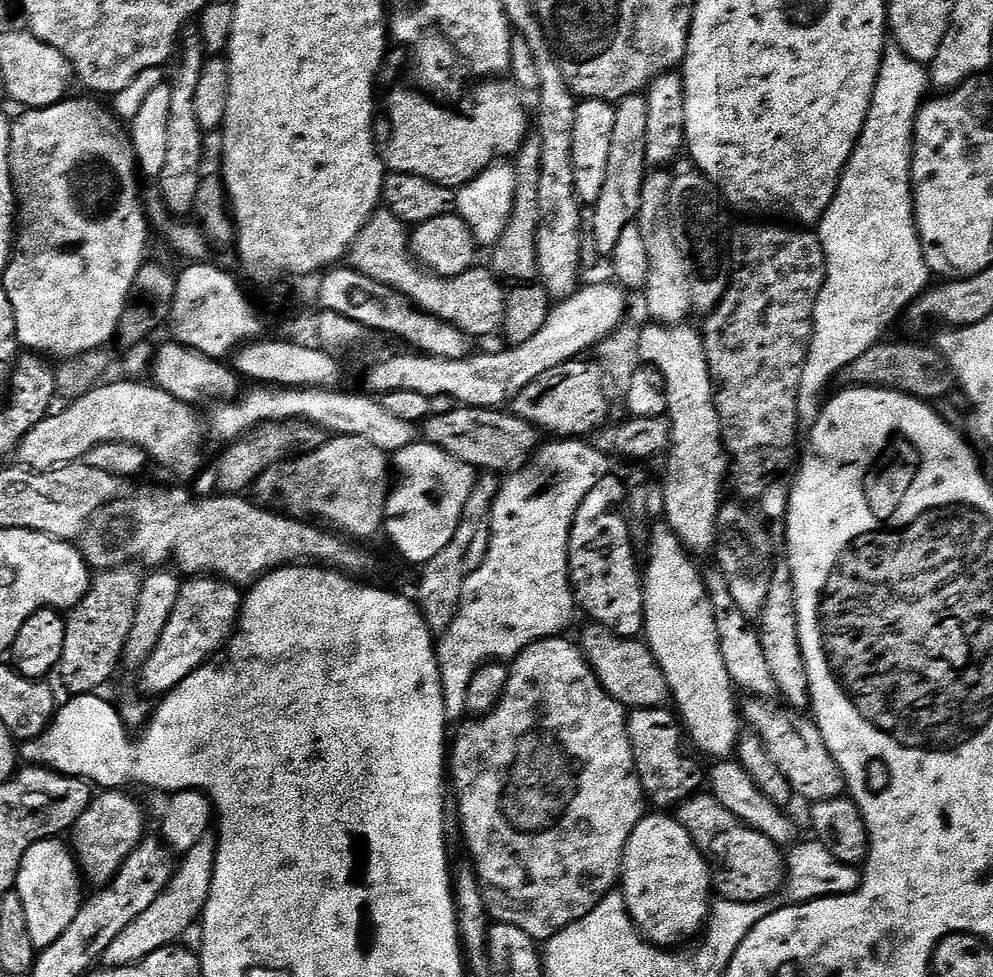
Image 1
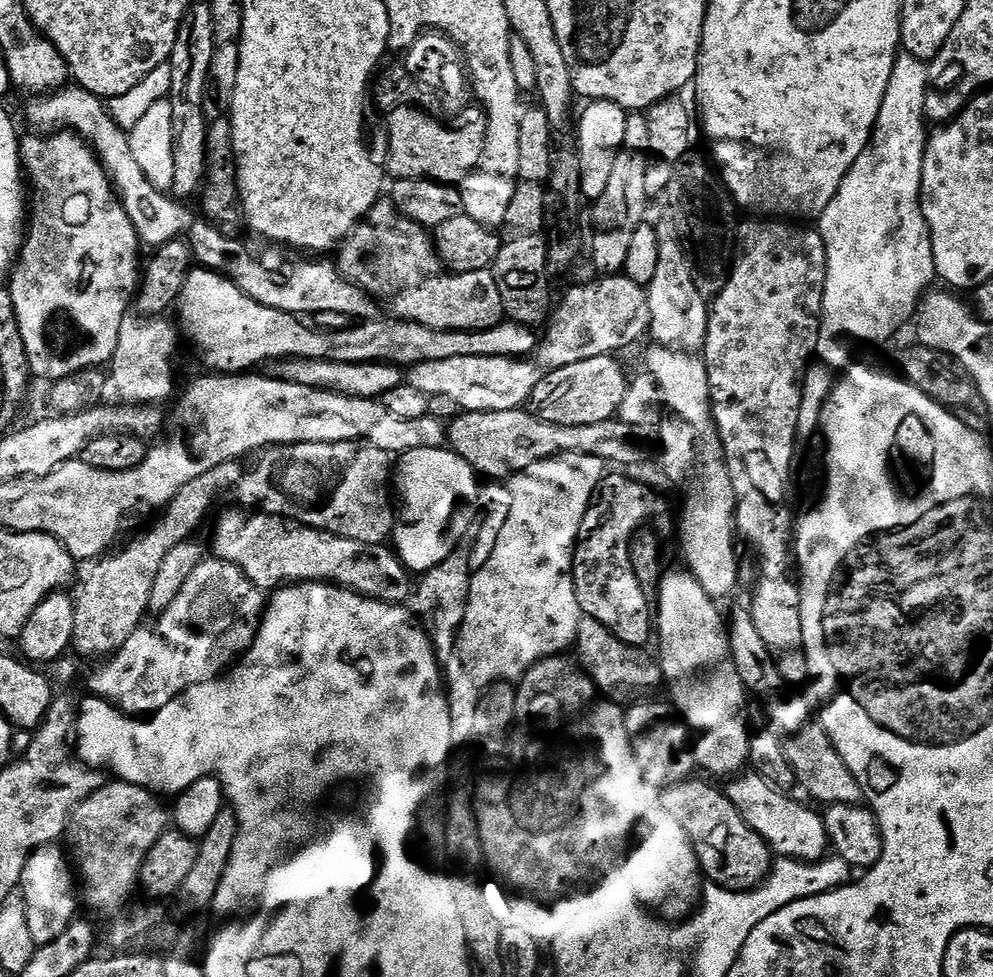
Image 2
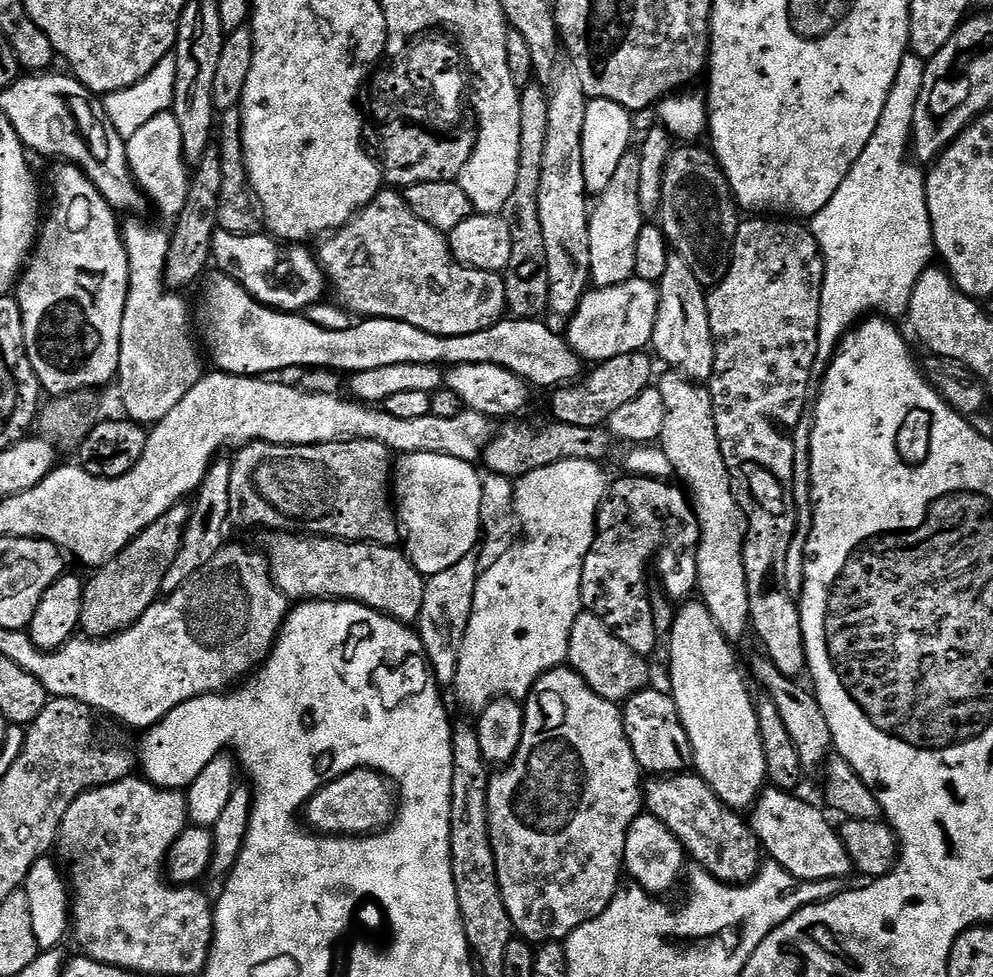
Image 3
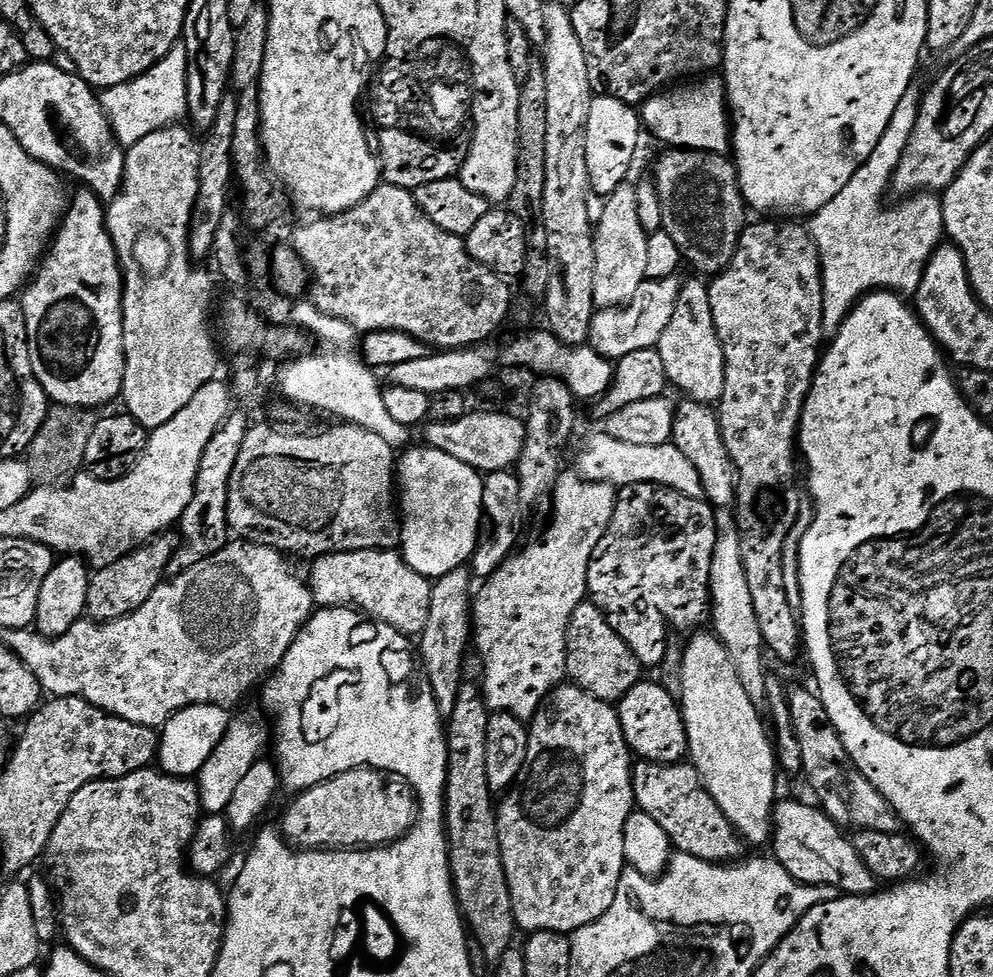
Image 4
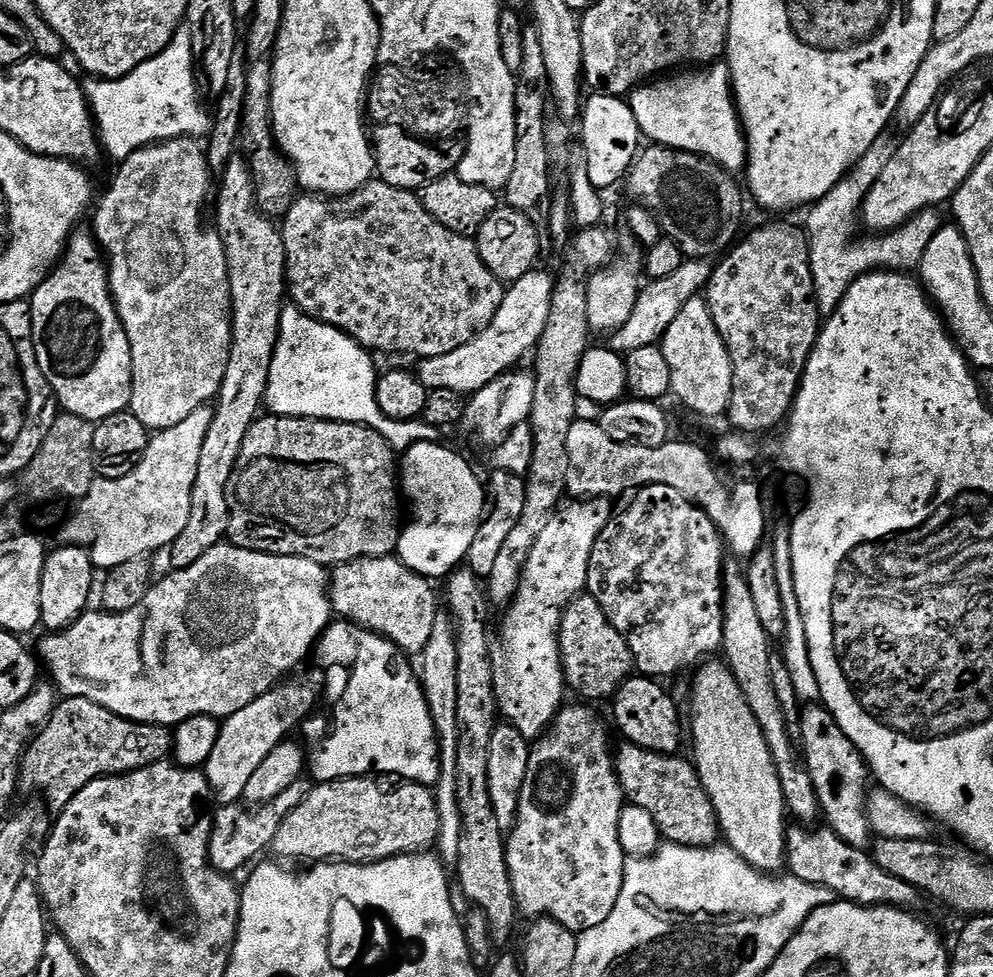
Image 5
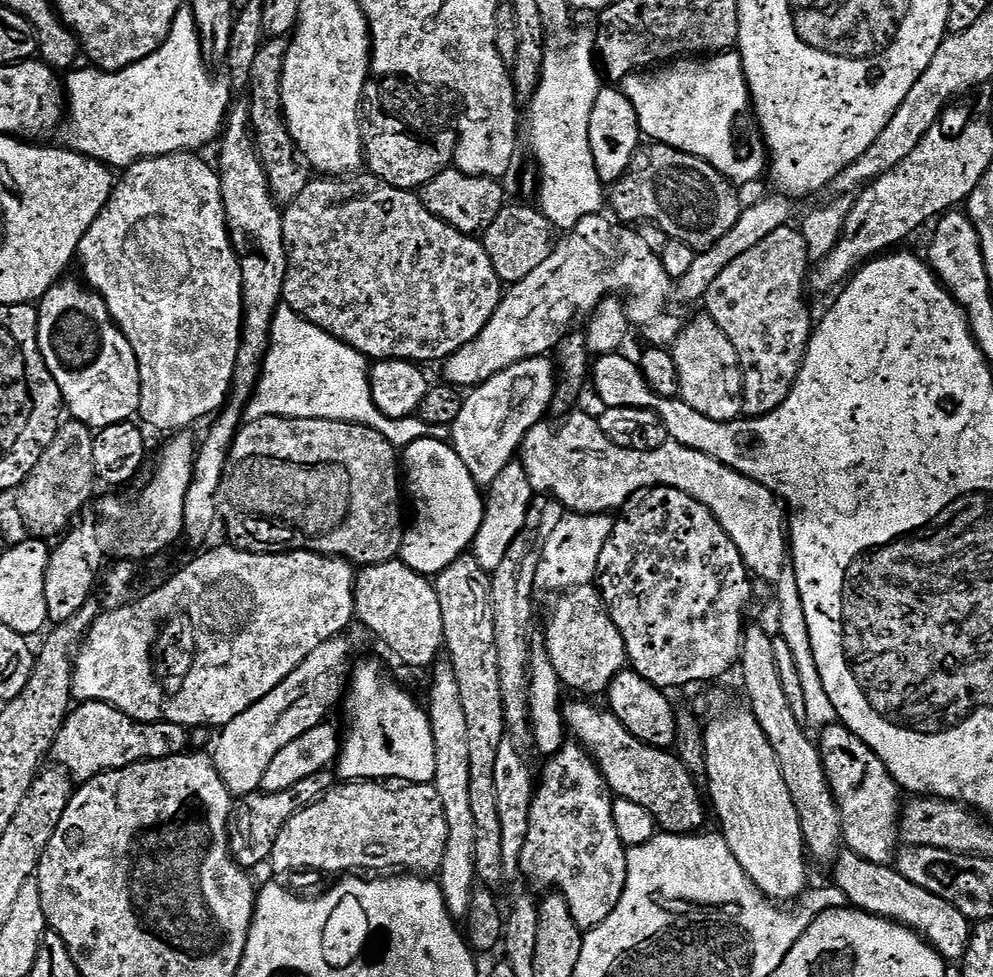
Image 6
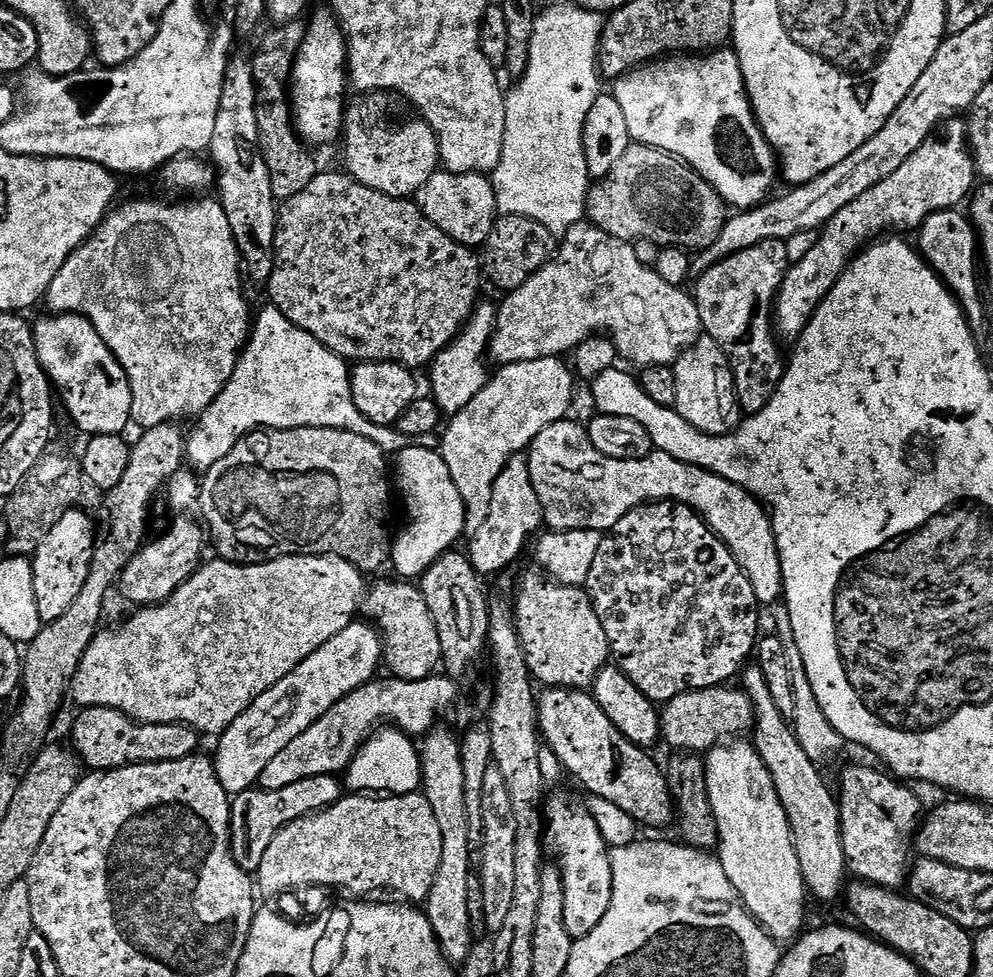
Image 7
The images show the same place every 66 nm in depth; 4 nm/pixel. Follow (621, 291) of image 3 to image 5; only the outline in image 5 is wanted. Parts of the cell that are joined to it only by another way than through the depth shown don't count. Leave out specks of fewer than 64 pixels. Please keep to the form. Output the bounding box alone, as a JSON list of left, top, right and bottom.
[610,258,713,354]

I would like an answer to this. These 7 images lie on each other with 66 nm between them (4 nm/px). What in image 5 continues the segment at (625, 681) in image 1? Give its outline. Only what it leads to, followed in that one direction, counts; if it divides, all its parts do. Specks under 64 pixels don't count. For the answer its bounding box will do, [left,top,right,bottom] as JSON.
[560,594,634,701]

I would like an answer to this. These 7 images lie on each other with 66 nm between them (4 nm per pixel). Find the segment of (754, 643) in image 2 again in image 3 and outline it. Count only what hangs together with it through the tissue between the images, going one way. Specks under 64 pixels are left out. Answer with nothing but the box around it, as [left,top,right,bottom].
[752,654,834,770]

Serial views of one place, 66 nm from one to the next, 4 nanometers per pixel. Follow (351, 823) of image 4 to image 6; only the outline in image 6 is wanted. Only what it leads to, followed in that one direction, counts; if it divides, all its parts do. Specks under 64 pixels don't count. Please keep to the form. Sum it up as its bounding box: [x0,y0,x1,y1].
[270,782,448,874]

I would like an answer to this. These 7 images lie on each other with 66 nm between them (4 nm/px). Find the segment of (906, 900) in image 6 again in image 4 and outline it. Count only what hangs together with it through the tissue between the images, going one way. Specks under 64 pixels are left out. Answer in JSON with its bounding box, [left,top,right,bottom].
[772,799,877,895]

